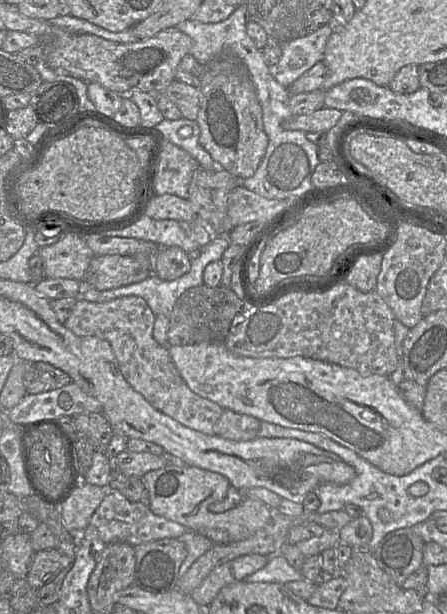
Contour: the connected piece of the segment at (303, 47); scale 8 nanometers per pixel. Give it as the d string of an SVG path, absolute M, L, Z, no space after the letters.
M328 24L304 37L282 45L282 57L269 71L283 87L292 83L309 71L317 62L323 61L324 50L332 30Z

